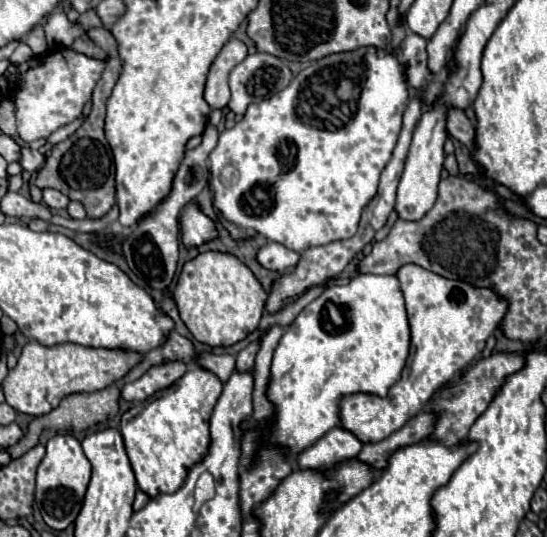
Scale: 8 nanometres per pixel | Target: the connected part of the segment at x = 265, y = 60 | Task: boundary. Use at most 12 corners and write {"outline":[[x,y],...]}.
{"outline":[[249,54],[229,74],[227,106],[279,94],[293,74],[281,58]]}

